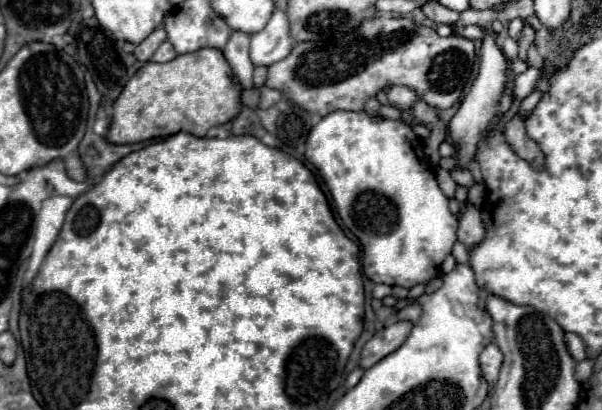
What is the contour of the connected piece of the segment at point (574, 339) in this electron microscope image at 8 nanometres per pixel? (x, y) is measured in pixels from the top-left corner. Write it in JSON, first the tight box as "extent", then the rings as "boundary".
{"extent":[565,333,585,363],"boundary":[[[565,333],[565,343],[567,343],[567,351],[569,355],[573,355],[573,359],[579,363],[585,359],[585,345],[581,341],[579,335],[575,333]]]}

